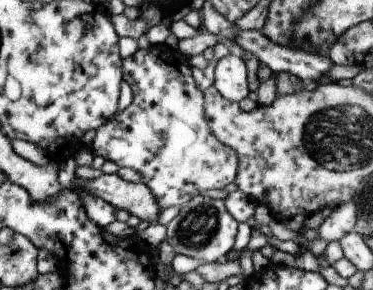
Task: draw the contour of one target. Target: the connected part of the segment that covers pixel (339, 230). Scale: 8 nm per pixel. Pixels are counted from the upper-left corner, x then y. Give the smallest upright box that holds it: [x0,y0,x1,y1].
[317,197,357,243]

